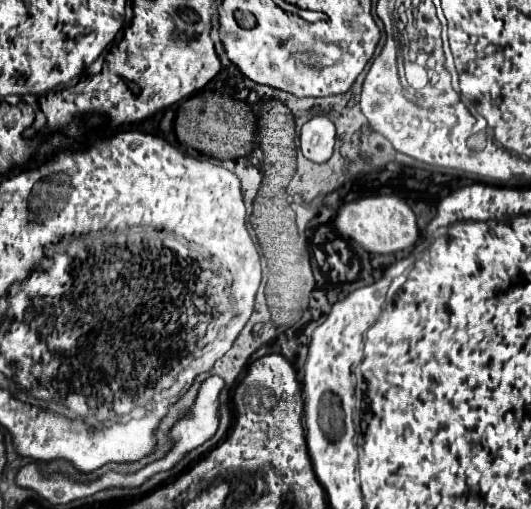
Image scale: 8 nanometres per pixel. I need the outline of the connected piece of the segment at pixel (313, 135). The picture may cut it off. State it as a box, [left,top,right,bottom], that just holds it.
[299,115,335,163]

